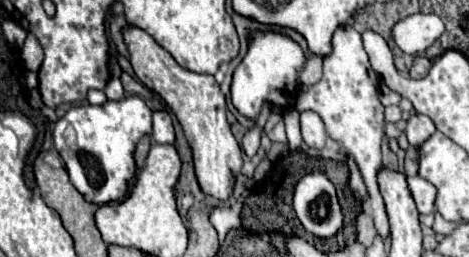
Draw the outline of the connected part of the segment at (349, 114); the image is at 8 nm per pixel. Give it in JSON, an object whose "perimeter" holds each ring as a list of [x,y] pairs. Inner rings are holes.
{"perimeter":[[[341,25],[333,35],[333,51],[323,59],[323,79],[317,85],[311,85],[307,93],[297,97],[297,111],[315,111],[329,133],[347,153],[355,159],[365,179],[369,191],[371,217],[381,239],[389,237],[389,223],[385,215],[385,205],[377,189],[377,169],[381,167],[381,137],[383,137],[383,105],[377,97],[379,77],[369,67],[367,53],[361,43],[361,35],[351,25]]]}

